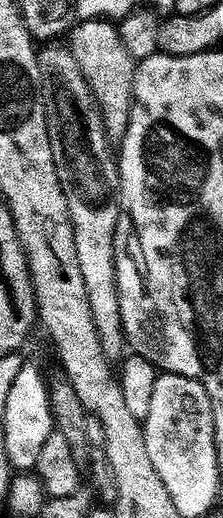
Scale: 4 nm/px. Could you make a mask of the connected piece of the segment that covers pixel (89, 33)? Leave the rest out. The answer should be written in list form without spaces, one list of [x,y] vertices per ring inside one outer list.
[[[104,19],[82,21],[72,29],[69,49],[77,58],[77,64],[81,66],[103,112],[107,137],[112,142],[123,141],[131,125],[131,111],[135,105],[137,61],[130,56],[118,27]]]

